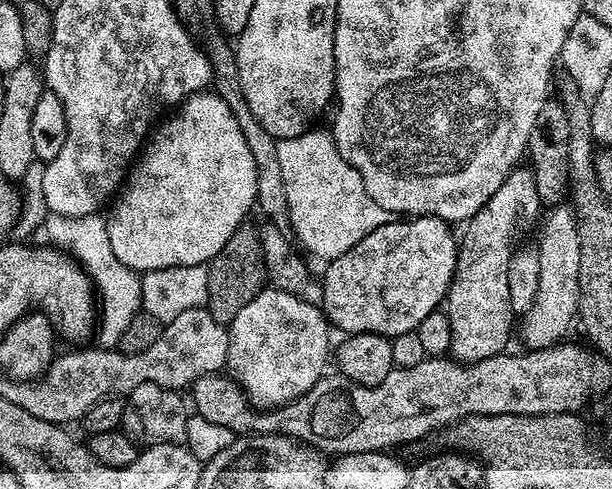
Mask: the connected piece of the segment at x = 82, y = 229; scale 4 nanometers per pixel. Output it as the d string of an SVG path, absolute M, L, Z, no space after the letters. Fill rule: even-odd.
M100 213L79 218L64 218L58 214L46 217L45 230L53 234L52 245L66 253L88 275L99 299L99 321L95 326L96 345L101 348L120 347L123 332L131 328L131 320L142 313L140 282L142 275L115 260L111 240L107 236L107 221Z

